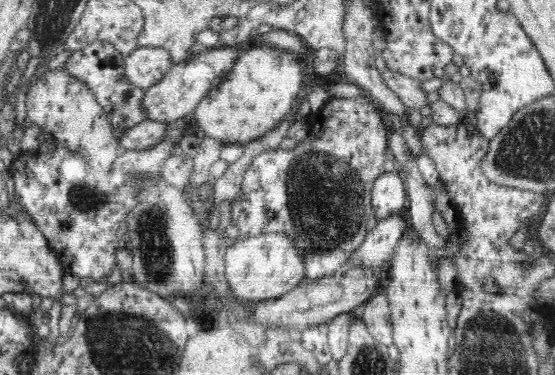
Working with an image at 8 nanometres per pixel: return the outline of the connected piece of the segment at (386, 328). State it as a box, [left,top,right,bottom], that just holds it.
[358,294,392,347]

